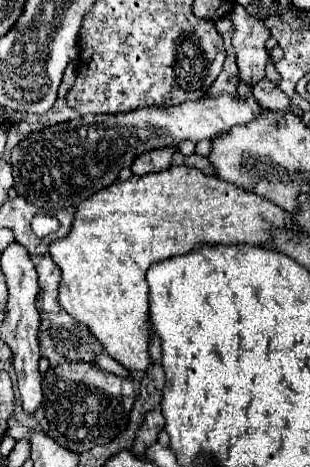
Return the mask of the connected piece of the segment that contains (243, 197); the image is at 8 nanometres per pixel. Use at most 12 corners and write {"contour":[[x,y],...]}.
{"contour":[[170,166],[80,202],[50,244],[60,306],[150,364],[146,270],[272,244],[266,198]]}

